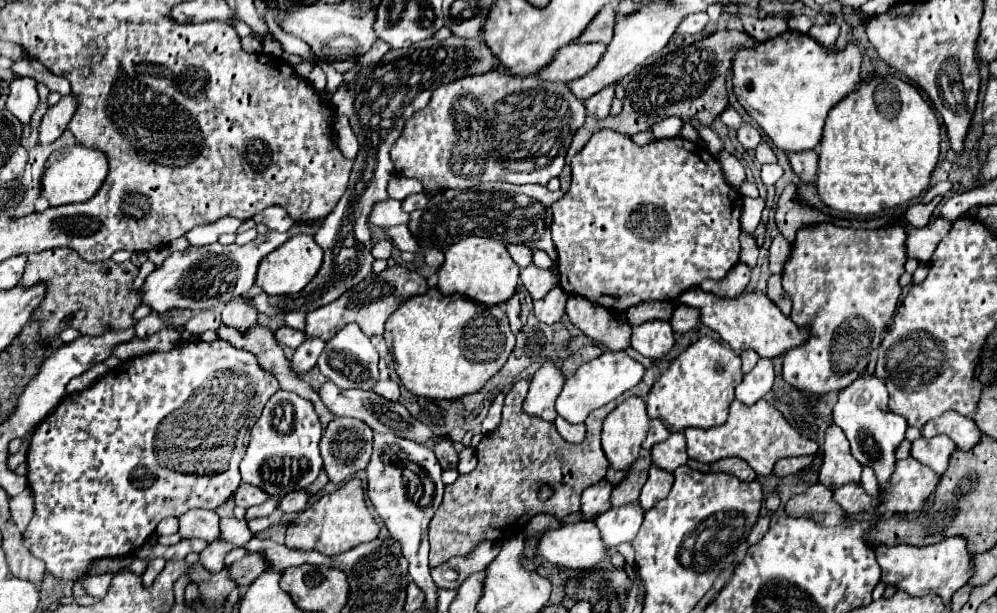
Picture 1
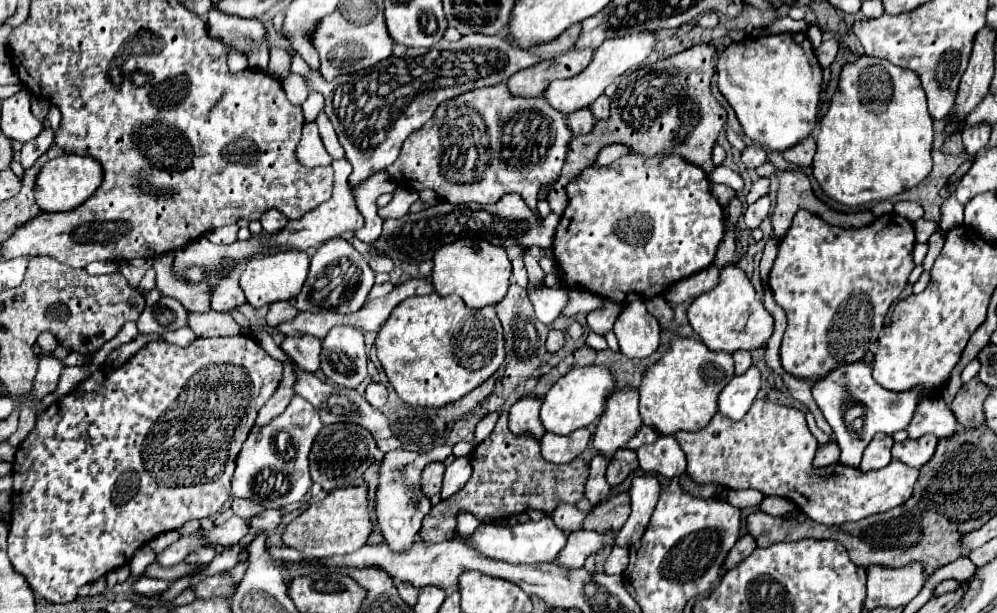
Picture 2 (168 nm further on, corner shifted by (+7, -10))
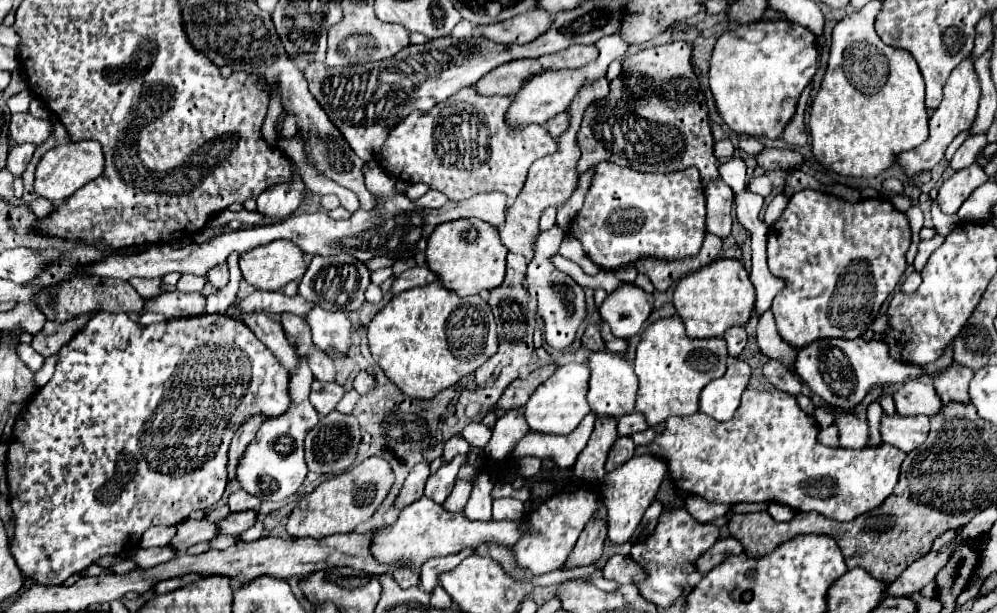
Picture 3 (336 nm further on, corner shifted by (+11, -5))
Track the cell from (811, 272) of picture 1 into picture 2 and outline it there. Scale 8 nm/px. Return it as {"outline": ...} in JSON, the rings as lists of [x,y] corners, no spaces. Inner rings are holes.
{"outline":[[[797,212],[789,232],[779,242],[779,254],[769,274],[769,288],[775,302],[787,312],[787,330],[781,344],[781,366],[785,372],[813,384],[843,362],[861,362],[869,344],[877,340],[889,306],[907,286],[907,276],[913,270],[913,246],[913,224],[895,212],[881,216],[859,230],[829,226],[811,212]]]}

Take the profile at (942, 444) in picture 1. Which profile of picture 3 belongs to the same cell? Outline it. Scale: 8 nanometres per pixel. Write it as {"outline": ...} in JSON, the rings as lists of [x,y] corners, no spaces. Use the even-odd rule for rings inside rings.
{"outline":[[[883,413],[881,423],[879,423],[879,433],[881,433],[883,443],[889,443],[909,453],[925,441],[929,433],[929,417],[925,415],[901,417],[899,413],[889,417]]]}

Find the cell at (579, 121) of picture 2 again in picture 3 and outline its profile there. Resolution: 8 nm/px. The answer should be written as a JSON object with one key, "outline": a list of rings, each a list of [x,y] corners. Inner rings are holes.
{"outline":[[[561,113],[561,115],[557,115],[557,117],[553,117],[553,121],[547,121],[545,123],[545,129],[551,133],[551,137],[559,137],[565,129],[569,127],[569,117],[567,117],[567,113]]]}

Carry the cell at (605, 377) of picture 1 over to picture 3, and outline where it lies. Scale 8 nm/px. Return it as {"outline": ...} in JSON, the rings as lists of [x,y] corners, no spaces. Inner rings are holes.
{"outline":[[[569,363],[569,365],[557,367],[555,373],[533,391],[533,395],[525,405],[525,419],[529,429],[535,433],[549,433],[549,435],[571,433],[579,425],[579,421],[591,411],[585,399],[589,389],[587,383],[589,383],[589,367],[585,363],[583,365]]]}

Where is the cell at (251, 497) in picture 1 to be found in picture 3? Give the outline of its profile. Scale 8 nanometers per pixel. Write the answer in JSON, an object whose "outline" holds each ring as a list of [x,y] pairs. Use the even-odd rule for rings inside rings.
{"outline":[[[243,489],[231,493],[231,497],[229,497],[229,509],[231,511],[247,511],[247,509],[257,511],[259,507],[261,507],[261,499],[253,497],[251,493],[245,493]]]}

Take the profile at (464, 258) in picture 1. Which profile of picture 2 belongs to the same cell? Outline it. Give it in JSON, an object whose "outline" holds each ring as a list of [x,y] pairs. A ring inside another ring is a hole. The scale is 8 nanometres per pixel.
{"outline":[[[457,240],[441,246],[433,256],[433,274],[431,282],[435,292],[441,296],[457,294],[469,308],[483,308],[497,304],[505,298],[511,284],[511,262],[507,258],[505,248],[493,246],[485,240]]]}

